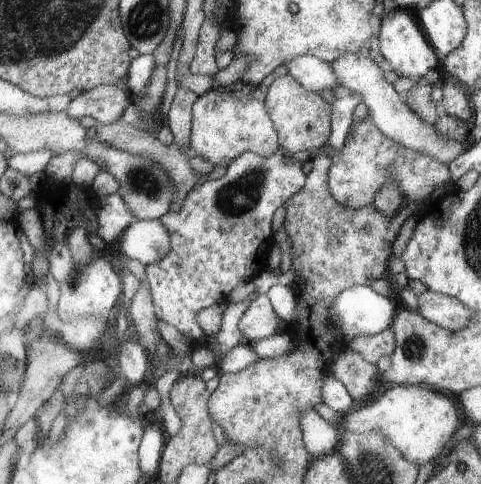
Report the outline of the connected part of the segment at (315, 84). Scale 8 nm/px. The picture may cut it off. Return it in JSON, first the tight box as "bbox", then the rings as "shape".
{"bbox":[285,56,339,92],"shape":[[[299,56],[285,64],[287,74],[295,78],[303,88],[309,92],[323,92],[323,90],[335,90],[339,86],[339,78],[335,76],[335,70],[329,62],[313,58],[313,56]]]}

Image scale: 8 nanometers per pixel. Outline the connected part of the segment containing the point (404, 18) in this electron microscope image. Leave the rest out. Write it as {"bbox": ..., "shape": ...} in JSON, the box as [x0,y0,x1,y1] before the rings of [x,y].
{"bbox":[377,8,437,84],"shape":[[[395,8],[391,14],[383,16],[381,30],[377,32],[379,34],[377,36],[377,40],[379,40],[377,48],[379,48],[381,56],[389,62],[391,72],[395,72],[399,78],[401,76],[409,78],[415,84],[423,82],[421,76],[425,76],[425,72],[429,72],[431,68],[435,68],[435,64],[437,64],[437,60],[435,60],[437,52],[433,48],[429,48],[429,44],[425,42],[425,38],[423,38],[421,32],[423,30],[419,30],[417,20],[413,20],[403,8]]]}

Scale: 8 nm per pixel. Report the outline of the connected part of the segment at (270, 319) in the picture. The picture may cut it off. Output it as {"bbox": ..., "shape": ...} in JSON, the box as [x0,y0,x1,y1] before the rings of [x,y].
{"bbox":[237,294,279,344],"shape":[[[265,294],[257,296],[251,302],[251,306],[239,318],[237,328],[239,328],[241,336],[243,336],[243,342],[247,342],[247,344],[277,334],[279,318],[271,310],[271,304],[269,304],[269,300],[267,300]]]}

